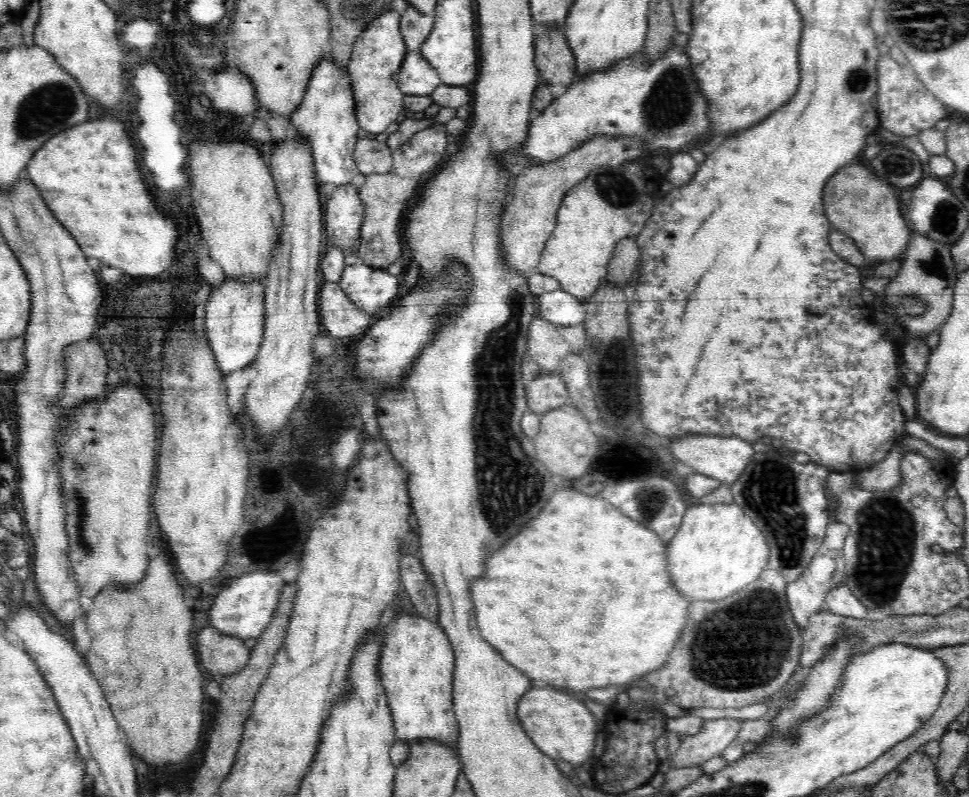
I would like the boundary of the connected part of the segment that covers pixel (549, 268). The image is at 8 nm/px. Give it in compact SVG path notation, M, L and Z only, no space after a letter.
M640 160L594 168L586 180L565 194L556 215L556 226L546 241L536 272L555 278L562 290L581 300L587 300L598 290L619 240L634 238L646 224L653 208L656 208L656 200L648 196L648 164L638 164Z

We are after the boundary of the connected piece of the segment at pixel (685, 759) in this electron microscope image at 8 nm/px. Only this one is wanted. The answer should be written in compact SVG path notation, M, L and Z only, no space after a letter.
M738 718L704 721L702 728L694 736L682 737L681 745L673 756L674 768L700 766L720 755L740 734L742 722L744 719Z

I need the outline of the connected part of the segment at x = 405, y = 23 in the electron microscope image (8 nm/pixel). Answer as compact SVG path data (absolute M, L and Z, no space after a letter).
M408 4L401 12L401 35L408 51L421 51L424 40L428 38L435 22L435 11L422 14Z

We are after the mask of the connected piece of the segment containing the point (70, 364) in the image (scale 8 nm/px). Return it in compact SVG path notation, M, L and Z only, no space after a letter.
M95 337L70 344L64 350L64 365L66 382L60 407L74 409L86 405L107 390L105 380L109 367L104 349Z

